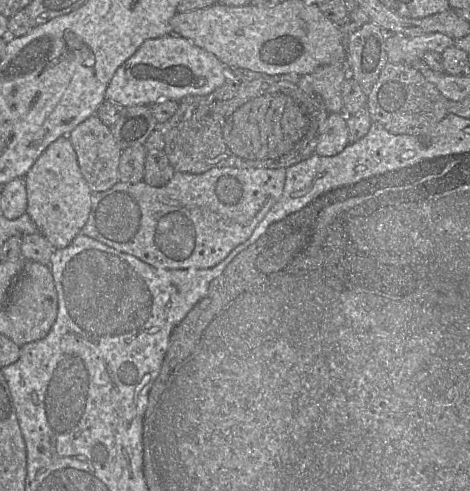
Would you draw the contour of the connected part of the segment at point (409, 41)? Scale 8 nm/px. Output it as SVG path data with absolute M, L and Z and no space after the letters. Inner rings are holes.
M386 33L385 50L387 62L410 64L422 60L428 51L442 53L454 44L453 39L442 33L428 33L410 37L398 33Z

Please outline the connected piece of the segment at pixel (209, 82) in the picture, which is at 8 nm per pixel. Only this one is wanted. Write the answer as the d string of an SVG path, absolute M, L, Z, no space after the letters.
M169 34L148 39L116 70L107 86L105 99L127 108L153 105L161 100L181 101L188 96L208 95L223 85L224 68L225 65L215 55L184 37Z

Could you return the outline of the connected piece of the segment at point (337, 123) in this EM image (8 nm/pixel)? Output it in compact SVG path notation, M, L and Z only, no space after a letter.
M331 113L319 135L315 154L335 156L348 144L347 116L344 113Z

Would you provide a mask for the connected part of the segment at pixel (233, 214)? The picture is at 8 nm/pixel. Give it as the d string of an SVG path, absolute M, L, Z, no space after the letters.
M212 168L201 174L176 172L170 181L162 187L153 187L140 181L135 184L117 182L112 188L104 192L92 192L91 211L85 226L80 233L93 238L117 251L133 255L141 261L158 269L187 269L212 268L223 261L238 245L245 242L253 233L260 221L270 208L281 198L285 184L286 170L284 168Z

